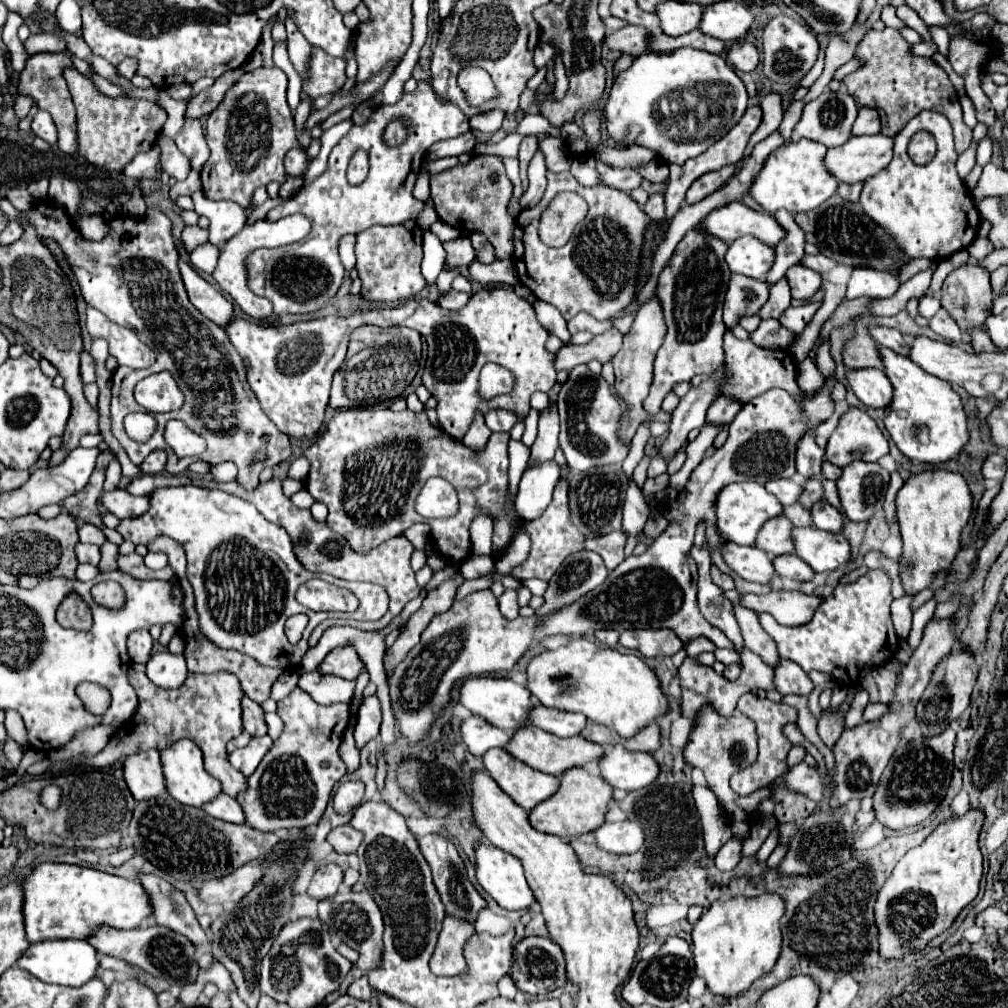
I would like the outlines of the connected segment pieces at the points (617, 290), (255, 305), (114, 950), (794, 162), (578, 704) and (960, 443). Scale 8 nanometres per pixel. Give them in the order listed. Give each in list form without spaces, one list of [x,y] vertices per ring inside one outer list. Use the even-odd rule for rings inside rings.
[[[569,171],[547,173],[547,181],[549,185],[543,199],[535,207],[517,215],[513,263],[519,281],[527,285],[537,299],[555,305],[567,321],[581,311],[593,315],[599,321],[613,319],[635,299],[635,293],[643,281],[641,259],[645,231],[653,223],[643,211],[639,211],[637,203],[627,193],[619,193],[617,189],[607,189],[605,185],[583,187]],[[561,191],[573,191],[581,195],[589,203],[589,213],[575,227],[571,241],[559,249],[553,249],[539,239],[537,227],[543,211]]]
[[[301,213],[283,217],[279,221],[267,221],[257,219],[251,225],[245,225],[237,235],[233,235],[223,247],[221,247],[221,255],[219,255],[219,263],[217,269],[213,271],[213,279],[217,281],[217,285],[221,287],[223,293],[227,293],[249,317],[253,319],[267,319],[273,313],[273,305],[269,299],[255,295],[249,287],[247,287],[247,257],[251,251],[259,249],[259,247],[279,247],[279,245],[289,245],[289,243],[297,243],[303,241],[307,237],[307,233],[311,231],[311,221],[307,217],[303,217]]]
[[[103,925],[103,927],[97,927],[97,931],[87,937],[87,941],[101,955],[111,955],[111,957],[123,959],[123,961],[151,973],[157,979],[165,979],[171,987],[185,987],[189,983],[197,981],[199,965],[195,959],[193,943],[167,927],[149,925],[149,927],[139,927],[139,929],[115,929],[115,927]]]
[[[799,141],[781,145],[771,153],[771,157],[765,161],[765,167],[757,175],[749,195],[769,213],[775,213],[777,209],[787,209],[791,213],[805,213],[827,201],[831,195],[835,195],[839,187],[839,179],[835,179],[823,159],[825,159],[827,147],[819,145],[815,141]]]
[[[575,639],[571,641],[571,645],[553,651],[545,649],[543,653],[531,659],[527,667],[527,675],[529,675],[527,689],[541,705],[559,711],[583,713],[589,721],[615,729],[621,737],[635,737],[643,727],[647,727],[657,717],[669,711],[669,701],[661,689],[661,681],[643,659],[639,659],[637,655],[623,655],[617,649],[609,649],[605,645],[591,643],[587,639]]]
[[[885,347],[881,349],[881,353],[885,375],[893,383],[893,401],[887,407],[885,427],[899,451],[909,459],[927,465],[939,465],[959,457],[959,453],[969,443],[967,413],[963,409],[961,397],[947,381],[929,375],[909,357],[903,357]]]

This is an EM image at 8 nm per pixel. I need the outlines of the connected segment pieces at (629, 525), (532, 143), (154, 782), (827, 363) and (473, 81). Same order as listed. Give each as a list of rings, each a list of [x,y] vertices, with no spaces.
[[[631,481],[631,487],[627,489],[627,499],[623,505],[623,529],[629,533],[629,541],[624,548],[625,557],[633,553],[633,547],[637,545],[637,535],[643,531],[649,513],[651,513],[649,505],[645,503],[645,499],[641,497],[641,491]]]
[[[529,135],[521,141],[519,145],[519,165],[521,165],[521,183],[523,183],[523,189],[527,189],[529,181],[527,181],[527,167],[529,167],[529,161],[531,157],[535,155],[537,151],[537,137],[535,135]]]
[[[143,751],[127,757],[123,763],[125,781],[135,801],[157,799],[165,793],[165,777],[159,751]]]
[[[829,337],[823,339],[821,345],[817,347],[817,357],[815,359],[817,359],[817,365],[819,365],[819,369],[823,371],[825,377],[835,371],[835,361],[833,361],[833,357],[829,353]]]
[[[465,67],[459,75],[459,87],[465,93],[465,99],[471,107],[479,107],[481,103],[495,99],[499,95],[489,73],[481,67]]]

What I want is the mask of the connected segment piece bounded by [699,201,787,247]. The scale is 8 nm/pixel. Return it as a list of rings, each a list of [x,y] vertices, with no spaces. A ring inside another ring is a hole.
[[[739,201],[709,213],[699,223],[699,229],[729,243],[743,235],[753,235],[771,247],[775,247],[787,235],[787,231],[775,221],[773,215],[757,213]]]

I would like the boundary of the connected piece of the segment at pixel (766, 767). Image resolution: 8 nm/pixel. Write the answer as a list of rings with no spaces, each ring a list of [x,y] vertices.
[[[745,693],[739,703],[737,709],[741,713],[745,713],[747,717],[751,717],[757,725],[757,733],[759,733],[759,759],[755,761],[755,765],[751,765],[751,769],[745,769],[743,773],[735,773],[735,777],[731,779],[731,787],[739,793],[739,795],[751,795],[753,791],[773,783],[777,777],[781,777],[787,769],[787,753],[791,751],[791,741],[783,735],[783,727],[787,723],[795,723],[797,721],[797,711],[785,703],[773,703],[769,699],[757,699],[753,693]]]

